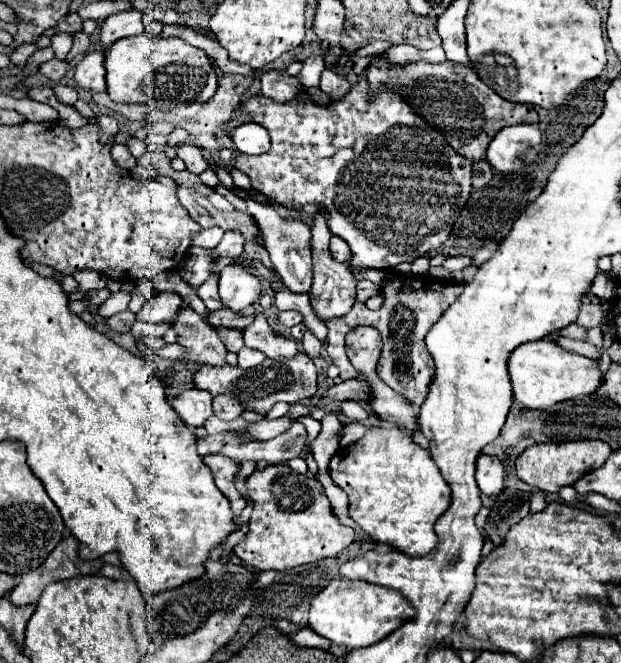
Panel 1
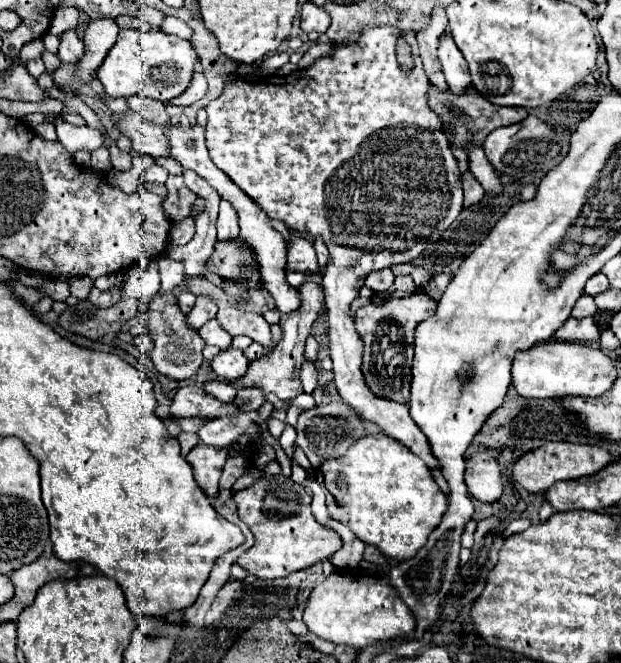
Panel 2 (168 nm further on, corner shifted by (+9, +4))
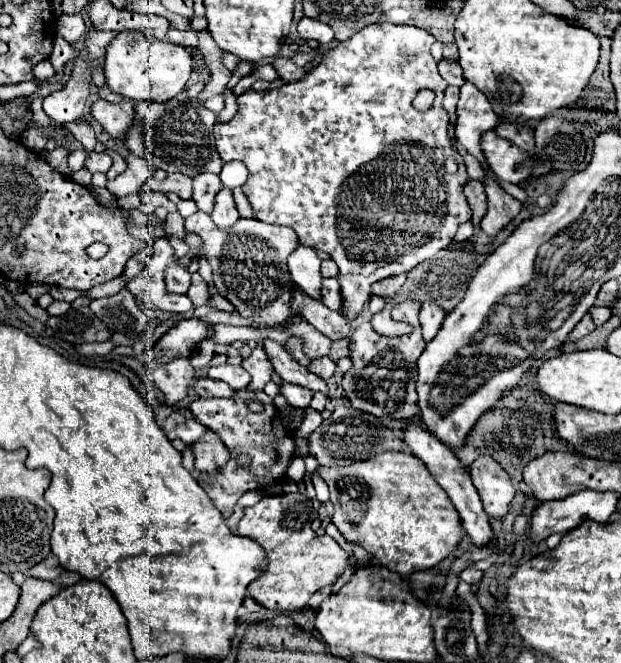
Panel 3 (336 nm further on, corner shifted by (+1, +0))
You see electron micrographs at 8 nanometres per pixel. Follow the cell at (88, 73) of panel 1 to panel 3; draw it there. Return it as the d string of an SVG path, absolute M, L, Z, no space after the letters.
M62 15L56 21L56 33L64 37L68 43L78 43L86 35L82 15Z

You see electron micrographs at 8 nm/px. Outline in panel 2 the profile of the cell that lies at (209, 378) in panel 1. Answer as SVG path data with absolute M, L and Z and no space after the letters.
M308 281L306 285L302 285L300 297L302 297L302 305L300 309L284 315L280 319L280 327L282 327L282 341L274 347L274 351L270 355L264 355L260 359L254 359L248 367L248 375L244 379L234 381L236 389L242 387L260 387L262 393L274 393L284 401L292 401L296 395L302 393L302 383L300 383L300 367L304 361L304 341L310 335L310 327L312 323L318 319L318 313L324 311L324 291L320 285L314 285L312 281Z

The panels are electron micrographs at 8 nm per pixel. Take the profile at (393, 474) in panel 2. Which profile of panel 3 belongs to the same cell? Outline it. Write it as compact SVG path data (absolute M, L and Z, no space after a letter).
M386 451L378 453L374 459L354 461L346 467L318 467L318 473L330 487L330 501L334 505L332 523L348 541L362 545L378 563L386 565L390 571L408 575L420 569L432 569L442 559L446 559L462 539L460 517L450 497L434 481L426 465L422 465L422 461L418 461L412 453Z

